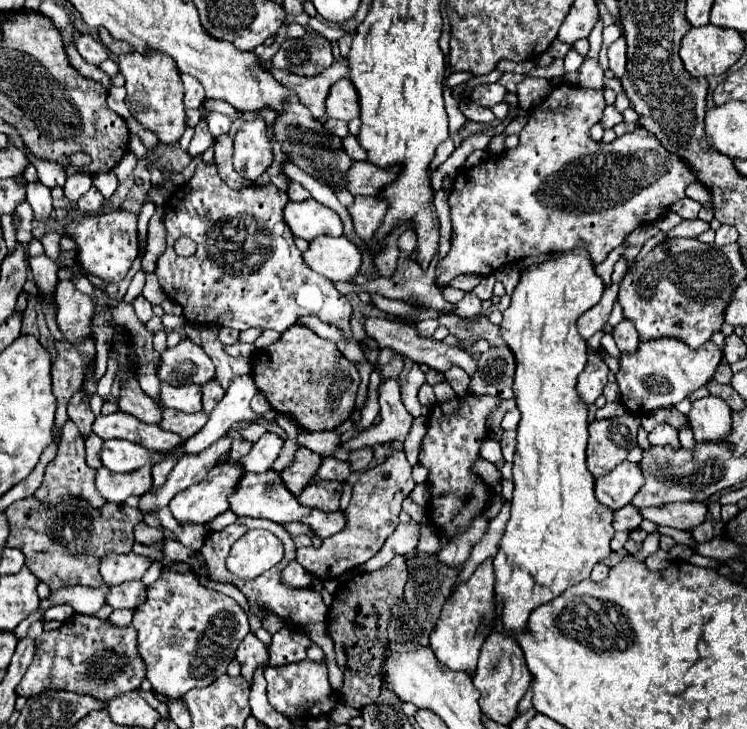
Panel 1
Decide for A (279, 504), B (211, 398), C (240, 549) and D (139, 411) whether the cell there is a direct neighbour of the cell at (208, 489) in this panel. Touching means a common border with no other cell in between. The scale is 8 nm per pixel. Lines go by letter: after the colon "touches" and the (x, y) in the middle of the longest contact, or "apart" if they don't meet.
A: touches (236, 490)
B: apart
C: apart
D: apart

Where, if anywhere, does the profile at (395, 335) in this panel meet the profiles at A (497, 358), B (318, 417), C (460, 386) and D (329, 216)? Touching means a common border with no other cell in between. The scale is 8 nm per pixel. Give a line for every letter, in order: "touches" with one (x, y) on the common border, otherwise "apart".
A: touches (477, 366)
B: apart
C: touches (460, 368)
D: apart

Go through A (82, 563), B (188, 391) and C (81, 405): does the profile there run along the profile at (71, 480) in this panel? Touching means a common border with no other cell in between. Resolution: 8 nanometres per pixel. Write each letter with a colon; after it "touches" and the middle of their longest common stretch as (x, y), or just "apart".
A: touches (48, 505)
B: apart
C: touches (77, 427)

